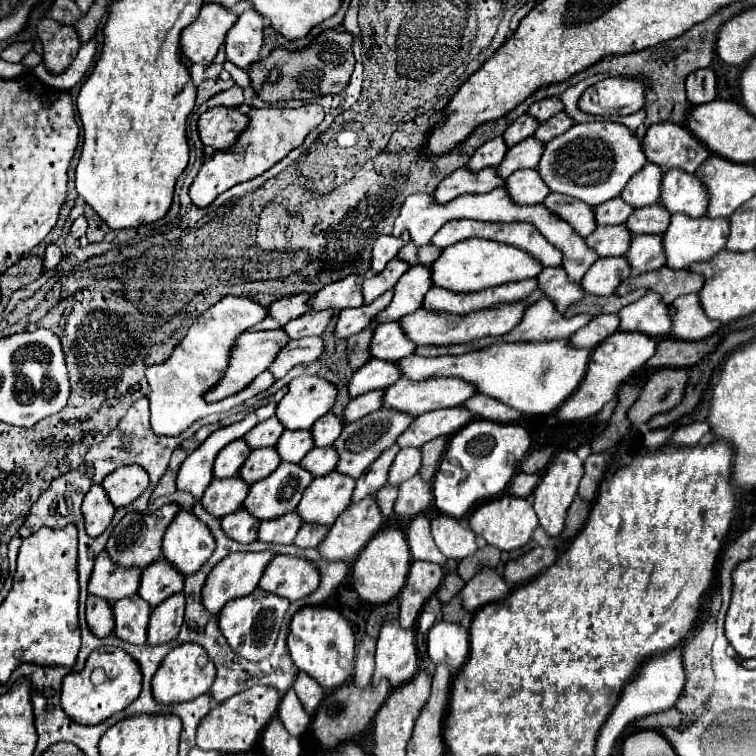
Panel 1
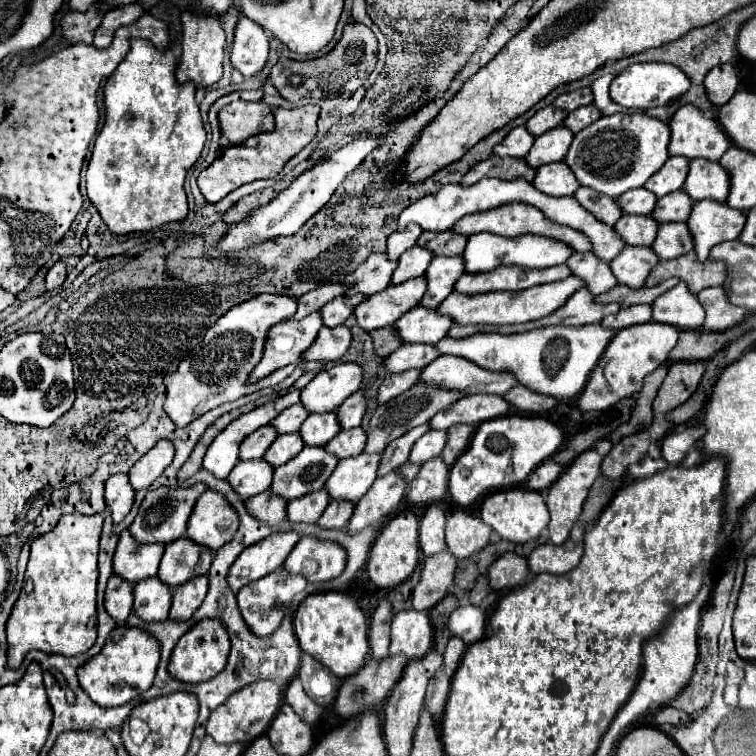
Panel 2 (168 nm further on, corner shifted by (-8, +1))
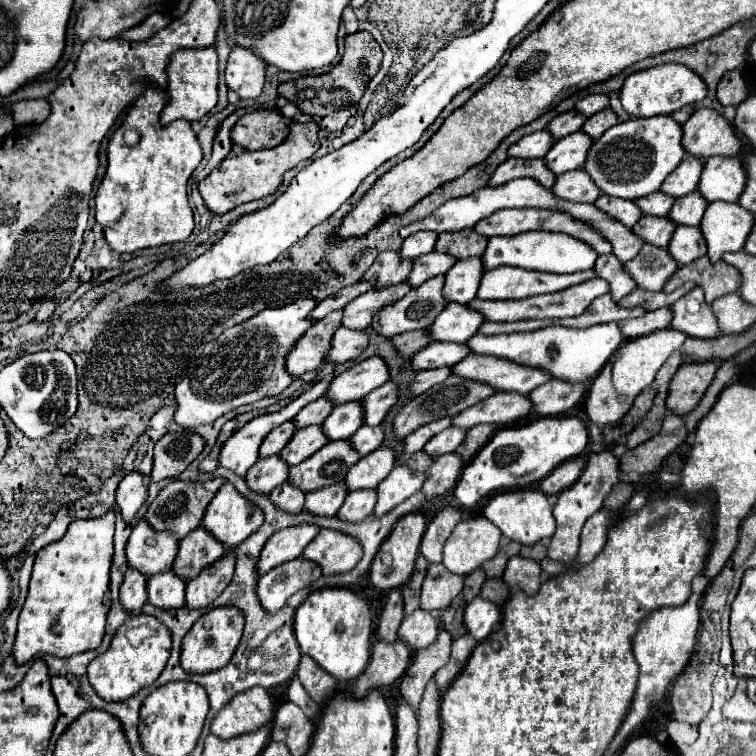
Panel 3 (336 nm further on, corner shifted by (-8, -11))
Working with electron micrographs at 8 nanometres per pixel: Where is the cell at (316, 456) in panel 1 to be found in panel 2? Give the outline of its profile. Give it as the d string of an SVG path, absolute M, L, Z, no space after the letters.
M360 426L338 432L338 434L326 444L328 452L332 452L334 456L338 456L340 460L362 454L362 452L364 452L364 446L366 446L366 432L364 432Z

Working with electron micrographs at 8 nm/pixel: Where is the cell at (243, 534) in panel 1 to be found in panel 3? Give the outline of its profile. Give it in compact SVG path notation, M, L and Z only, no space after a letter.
M288 482L274 488L270 492L270 500L272 500L272 504L276 504L276 508L280 508L282 512L288 512L288 514L298 514L304 508L304 494L298 488L290 486Z

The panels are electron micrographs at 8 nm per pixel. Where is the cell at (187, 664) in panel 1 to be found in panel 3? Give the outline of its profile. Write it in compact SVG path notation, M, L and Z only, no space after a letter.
M214 608L208 614L200 616L196 624L190 628L190 632L182 640L182 652L180 652L180 666L184 672L190 674L208 674L214 670L224 668L228 660L232 658L240 636L244 630L244 616L236 608Z

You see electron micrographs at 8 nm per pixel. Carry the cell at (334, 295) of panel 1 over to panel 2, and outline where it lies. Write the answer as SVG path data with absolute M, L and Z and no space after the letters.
M374 252L368 256L364 264L360 264L344 282L348 284L348 294L366 294L372 296L376 292L382 292L394 274L394 268L398 264L388 260L384 252Z

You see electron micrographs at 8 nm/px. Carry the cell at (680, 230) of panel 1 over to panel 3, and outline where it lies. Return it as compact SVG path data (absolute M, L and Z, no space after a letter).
M712 202L708 204L700 222L702 236L708 246L708 258L718 262L724 252L742 250L748 232L752 230L754 216L738 204Z

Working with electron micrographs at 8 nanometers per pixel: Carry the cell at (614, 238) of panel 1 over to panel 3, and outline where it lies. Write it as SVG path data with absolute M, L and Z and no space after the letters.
M642 216L632 226L632 232L636 236L640 236L646 244L652 244L652 246L658 246L658 248L666 248L668 242L670 242L670 238L672 238L674 228L676 228L676 224L672 220L668 220L666 216L664 218Z

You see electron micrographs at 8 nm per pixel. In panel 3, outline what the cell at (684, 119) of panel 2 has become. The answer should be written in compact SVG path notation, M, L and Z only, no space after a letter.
M700 108L682 124L682 146L688 154L706 160L710 156L732 158L740 154L740 138L730 122L716 110Z

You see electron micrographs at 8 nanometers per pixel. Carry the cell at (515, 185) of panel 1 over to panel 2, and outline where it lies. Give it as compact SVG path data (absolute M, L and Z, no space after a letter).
M552 162L540 166L532 184L548 196L572 196L572 192L580 188L580 182L576 180L574 172L566 162Z

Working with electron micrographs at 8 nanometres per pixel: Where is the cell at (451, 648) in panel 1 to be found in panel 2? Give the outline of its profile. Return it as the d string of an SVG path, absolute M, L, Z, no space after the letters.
M464 604L450 614L448 628L454 636L460 636L466 646L480 640L484 636L486 626L486 612L474 604Z

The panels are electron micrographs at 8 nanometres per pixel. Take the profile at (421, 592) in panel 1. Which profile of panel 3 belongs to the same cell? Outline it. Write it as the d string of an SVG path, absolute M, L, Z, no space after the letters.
M430 564L422 584L420 608L426 612L446 610L450 602L462 592L462 586L464 586L462 576L448 572L444 564Z

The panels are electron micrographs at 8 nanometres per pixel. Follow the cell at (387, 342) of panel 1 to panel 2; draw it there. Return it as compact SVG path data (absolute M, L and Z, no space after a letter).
M420 306L408 312L408 316L402 316L394 328L406 344L436 344L448 334L452 322L452 316Z

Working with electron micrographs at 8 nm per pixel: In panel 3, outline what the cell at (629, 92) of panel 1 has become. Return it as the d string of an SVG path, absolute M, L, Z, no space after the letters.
M662 64L636 74L630 74L620 90L620 102L624 110L634 118L652 118L660 114L672 114L686 104L696 104L706 96L706 84L692 70L682 64Z

